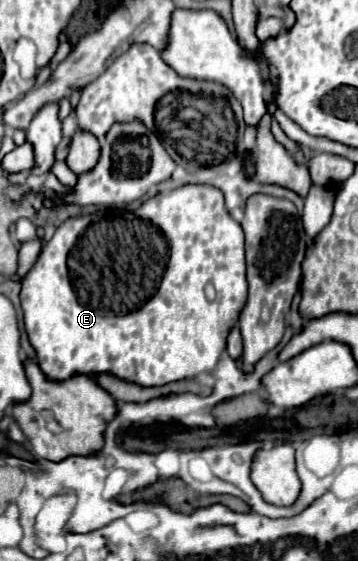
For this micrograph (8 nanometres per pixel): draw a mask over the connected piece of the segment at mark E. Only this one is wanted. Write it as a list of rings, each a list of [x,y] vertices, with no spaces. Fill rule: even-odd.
[[[182,186],[168,194],[158,194],[146,200],[138,210],[124,212],[122,210],[102,210],[94,216],[70,218],[66,220],[54,234],[54,238],[42,248],[36,264],[24,276],[22,282],[22,310],[24,310],[24,324],[30,338],[30,344],[36,348],[36,360],[42,372],[52,380],[68,380],[74,374],[98,374],[110,372],[122,380],[136,382],[140,386],[162,386],[174,380],[184,380],[196,374],[210,374],[216,368],[216,362],[226,346],[226,336],[230,328],[236,324],[238,314],[246,302],[246,264],[244,264],[244,232],[238,222],[234,222],[224,208],[224,196],[214,186]],[[212,282],[216,288],[216,298],[210,302],[204,296],[204,284]]]

